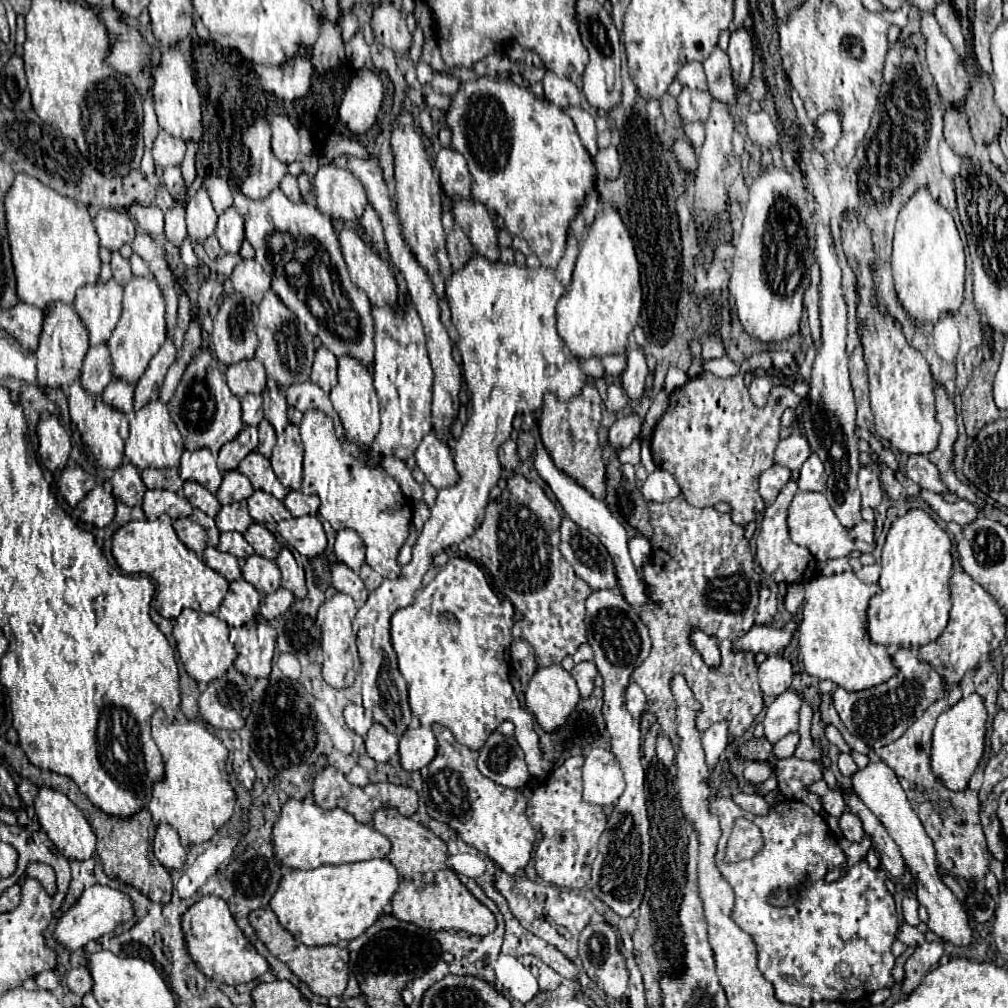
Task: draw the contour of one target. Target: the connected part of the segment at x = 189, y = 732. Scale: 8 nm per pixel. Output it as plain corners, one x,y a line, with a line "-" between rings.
160,708
152,716
152,738
166,764
166,778
154,784
152,800
148,804
154,822
170,824
184,846
208,842
232,818
236,804
236,792
230,786
226,772
226,746
200,722
168,722

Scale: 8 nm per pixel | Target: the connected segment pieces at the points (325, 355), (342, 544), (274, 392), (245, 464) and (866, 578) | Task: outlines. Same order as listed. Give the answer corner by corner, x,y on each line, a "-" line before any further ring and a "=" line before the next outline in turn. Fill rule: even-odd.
318,348
314,354
310,382
318,384
324,392
330,392
336,384
336,356
328,348
=
340,530
336,534
334,554
340,562
350,566
354,572
358,572
360,566
364,564
364,550
366,548
354,530
=
270,384
262,392
262,398
264,398
264,414
266,414
266,420
280,434
284,430
284,426
288,424
288,418
286,418
286,396
282,394
282,390
276,384
=
250,452
240,464
238,464
238,472
242,472
256,490
264,490
270,492
272,496
276,496
278,500
284,500
284,496
288,494
288,490
278,482
278,478
272,472
270,460
264,458
258,452
=
877,563
864,565
863,568
856,573
857,577
866,583
877,583
881,574
881,566

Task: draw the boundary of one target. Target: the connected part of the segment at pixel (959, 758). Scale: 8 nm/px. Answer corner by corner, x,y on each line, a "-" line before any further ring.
976,692
966,698
960,698
954,706
950,706
950,710
938,716
938,722
934,726
934,742
932,742
932,768
946,788
964,790
968,786
968,780
984,754
986,720
988,714
984,698

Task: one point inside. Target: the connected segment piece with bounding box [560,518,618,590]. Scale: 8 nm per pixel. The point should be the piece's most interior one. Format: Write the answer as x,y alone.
590,560

